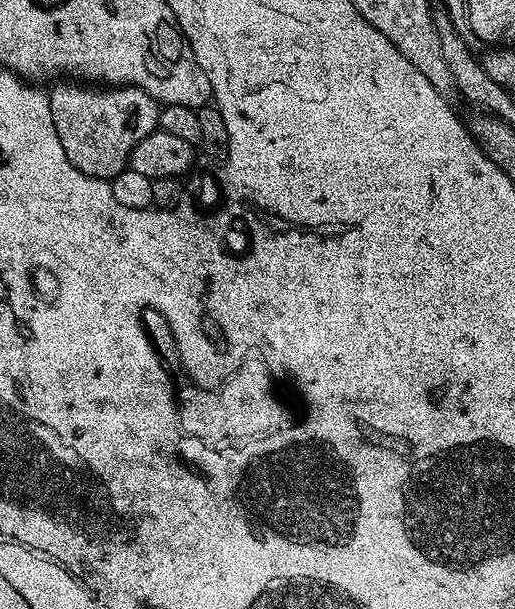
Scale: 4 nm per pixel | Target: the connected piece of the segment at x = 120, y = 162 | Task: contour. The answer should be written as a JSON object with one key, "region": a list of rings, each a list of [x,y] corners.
{"region":[[[57,81],[48,88],[51,121],[59,133],[65,160],[79,173],[106,181],[129,167],[129,158],[139,141],[158,130],[161,107],[138,87],[86,85],[81,81]]]}

